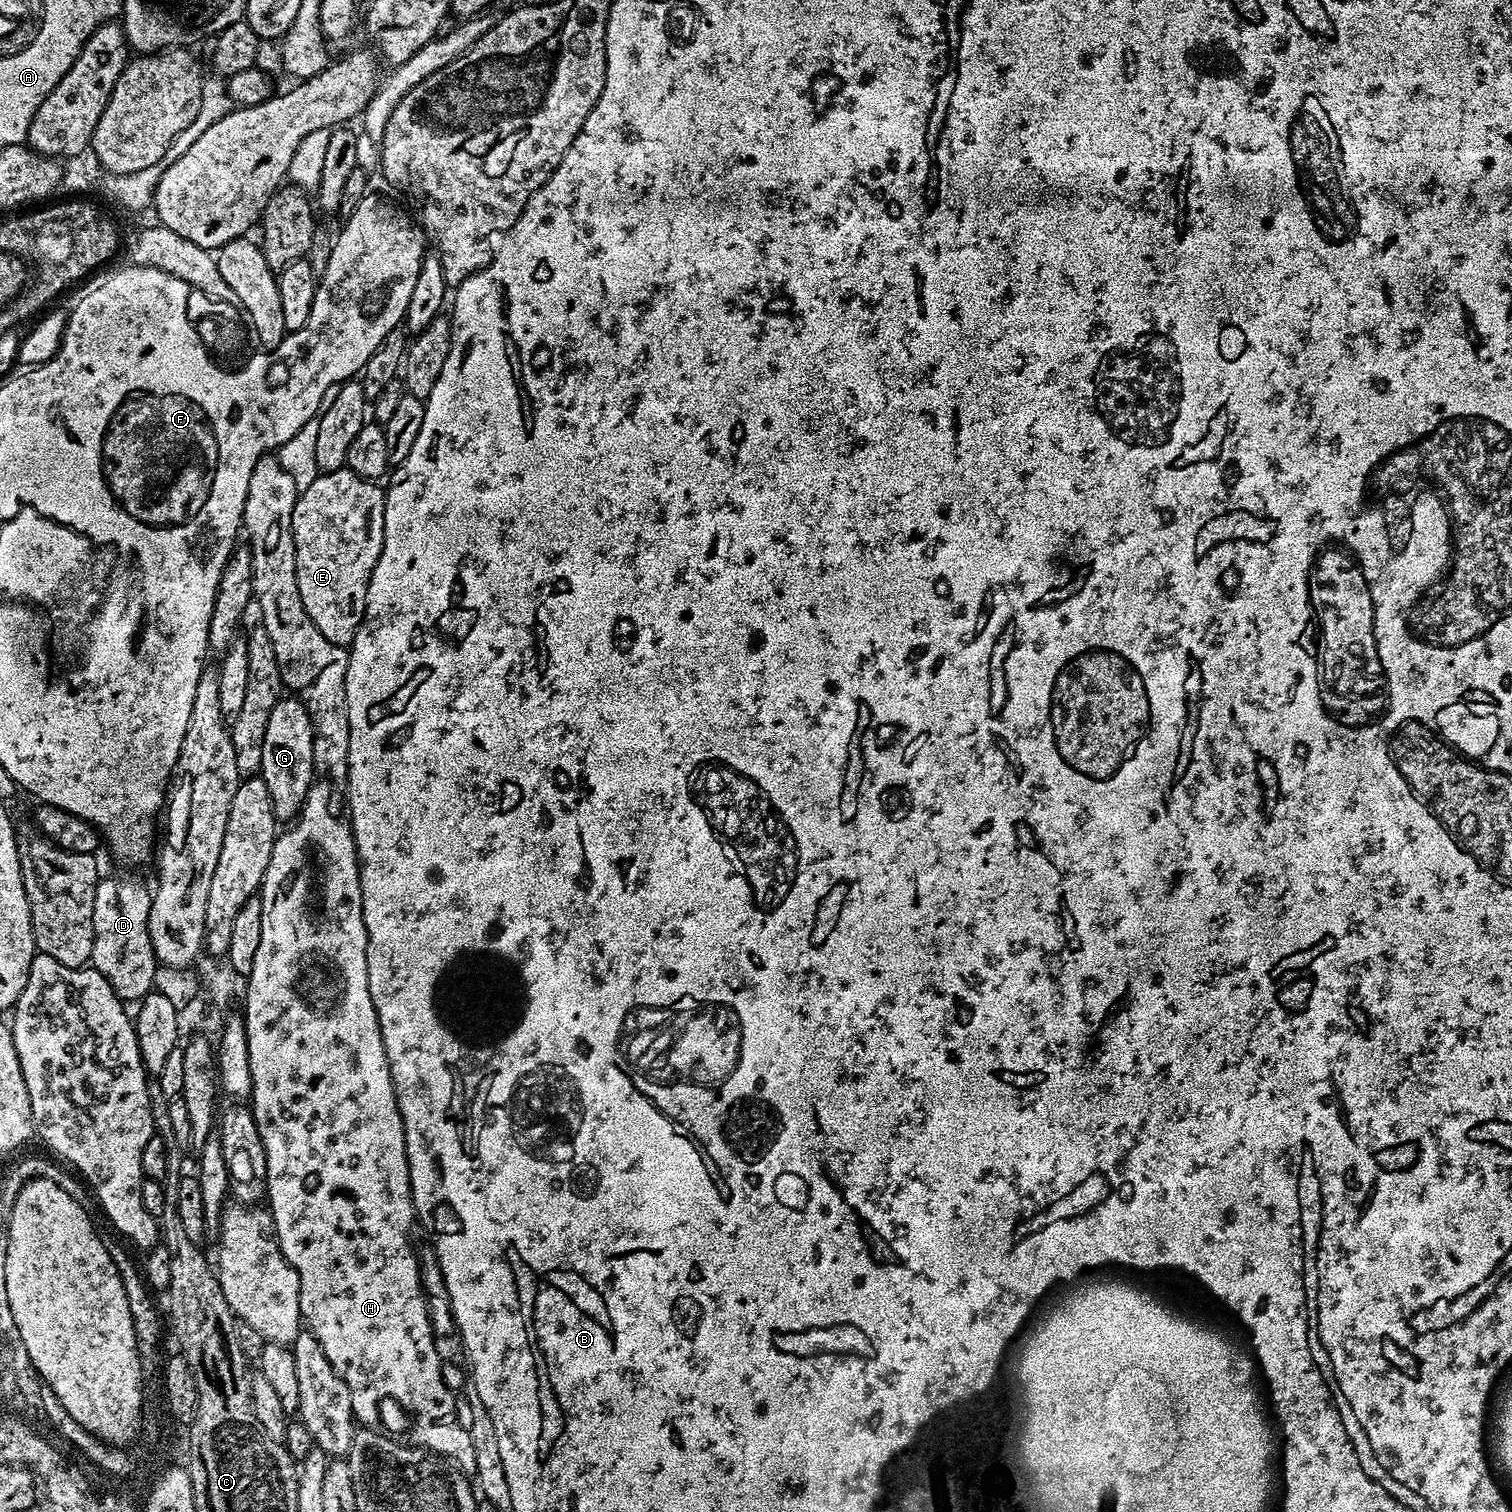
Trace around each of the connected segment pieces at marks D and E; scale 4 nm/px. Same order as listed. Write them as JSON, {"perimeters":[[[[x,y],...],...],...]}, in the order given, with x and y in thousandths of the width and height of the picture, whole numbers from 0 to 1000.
{"perimeters":[[[[79,579],[67,581],[62,594],[62,628],[60,640],[67,643],[73,652],[83,663],[92,663],[101,655],[104,636],[101,628],[101,621],[98,614],[98,603],[101,601],[101,590],[90,582],[81,582]]],[[[229,308],[220,312],[213,312],[196,329],[193,353],[196,362],[196,382],[197,393],[200,393],[200,401],[205,406],[205,411],[213,417],[218,425],[232,427],[234,419],[242,403],[242,396],[245,390],[245,382],[254,360],[254,329],[253,322],[247,317],[243,317],[232,312]]]]}

